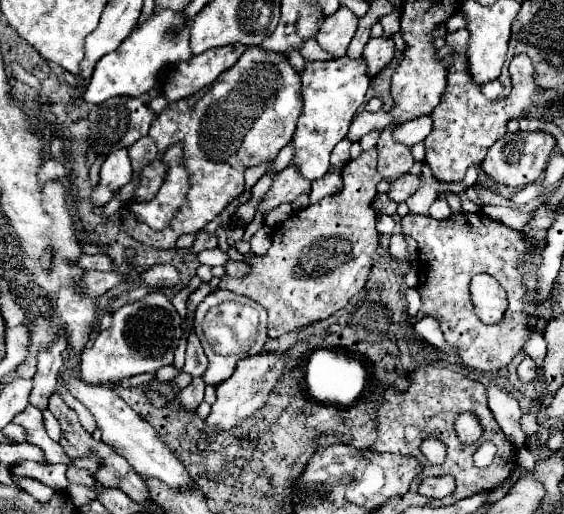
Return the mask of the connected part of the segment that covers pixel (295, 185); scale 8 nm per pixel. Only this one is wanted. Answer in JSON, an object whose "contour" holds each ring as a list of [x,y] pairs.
{"contour":[[[288,165],[282,173],[274,177],[270,189],[260,199],[260,205],[256,207],[256,211],[266,215],[280,203],[292,203],[300,193],[306,193],[306,191],[310,191],[310,183],[306,183],[306,179],[298,175],[296,167]]]}

